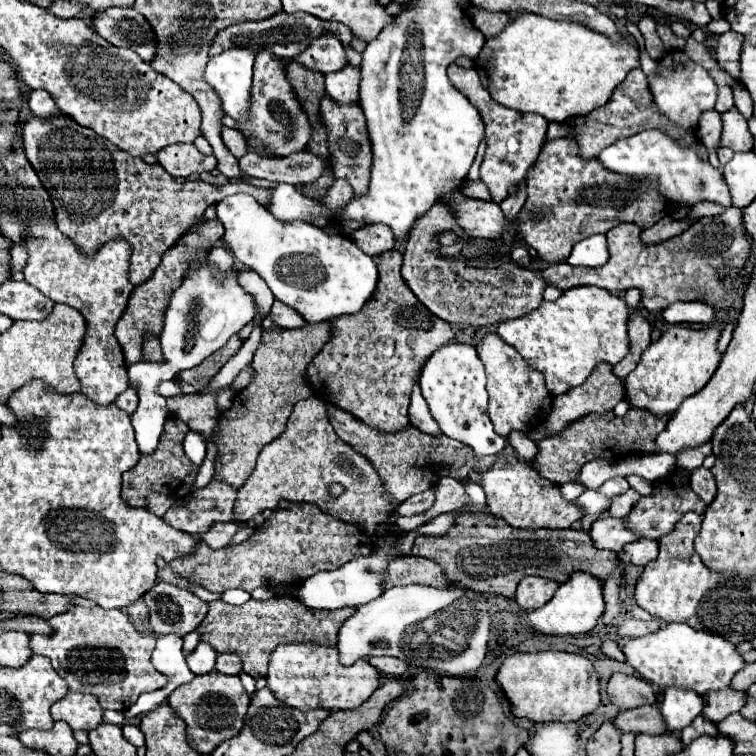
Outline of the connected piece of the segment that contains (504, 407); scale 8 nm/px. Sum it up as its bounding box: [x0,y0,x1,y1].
[476,332,552,436]

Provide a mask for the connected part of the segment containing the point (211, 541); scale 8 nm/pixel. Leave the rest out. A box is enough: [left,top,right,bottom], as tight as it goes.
[200,522,240,550]

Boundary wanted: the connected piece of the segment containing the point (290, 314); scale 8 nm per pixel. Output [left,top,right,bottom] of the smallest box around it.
[270,300,306,330]

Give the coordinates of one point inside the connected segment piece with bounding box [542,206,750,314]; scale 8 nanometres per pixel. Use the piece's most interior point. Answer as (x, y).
(698, 264)

